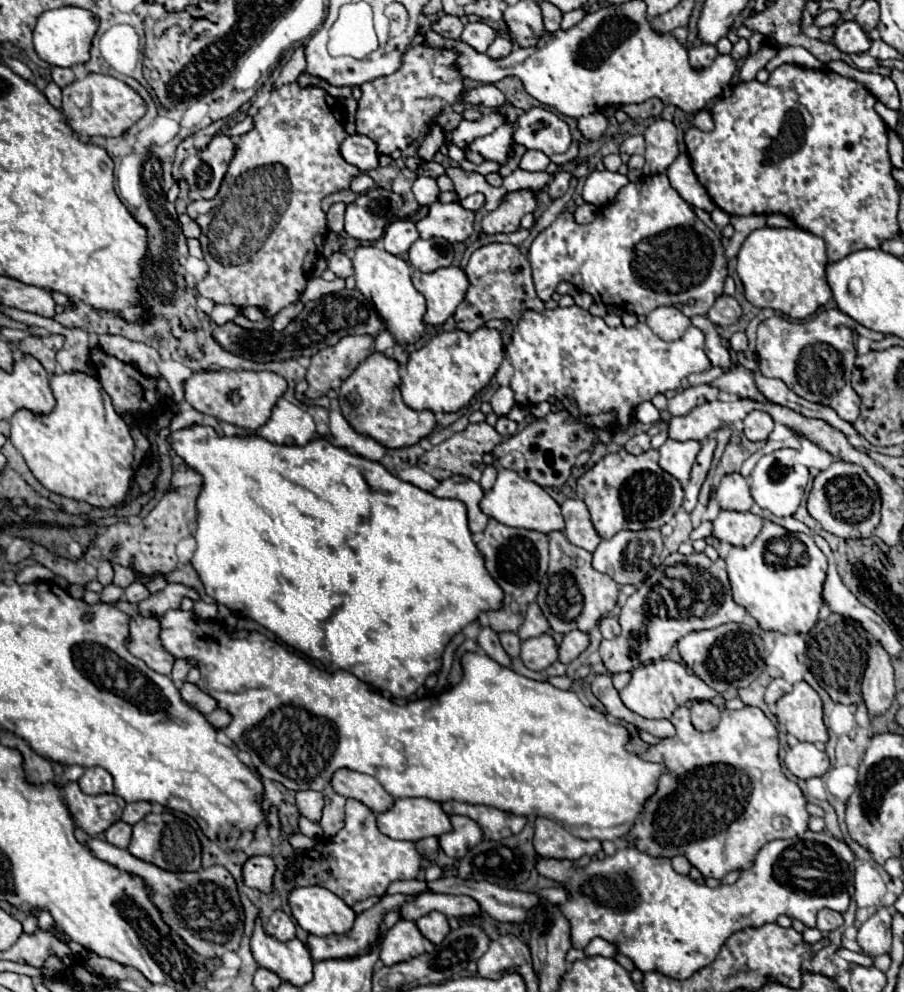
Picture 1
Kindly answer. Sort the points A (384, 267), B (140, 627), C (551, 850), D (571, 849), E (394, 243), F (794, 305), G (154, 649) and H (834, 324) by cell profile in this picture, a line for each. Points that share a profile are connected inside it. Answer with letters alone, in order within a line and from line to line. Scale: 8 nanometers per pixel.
A
B G
C D
E
F
H

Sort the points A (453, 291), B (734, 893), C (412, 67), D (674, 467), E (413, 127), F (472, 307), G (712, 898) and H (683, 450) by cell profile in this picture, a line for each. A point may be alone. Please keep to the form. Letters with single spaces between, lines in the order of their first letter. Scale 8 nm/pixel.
A
B G
C E
D H
F

